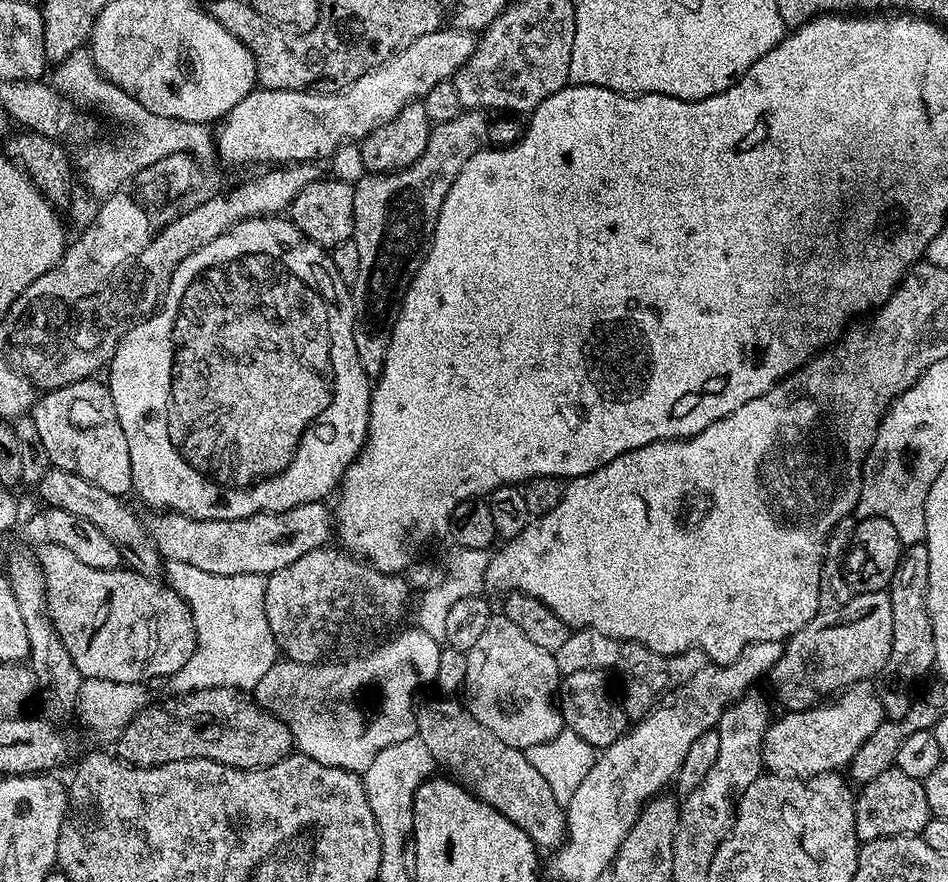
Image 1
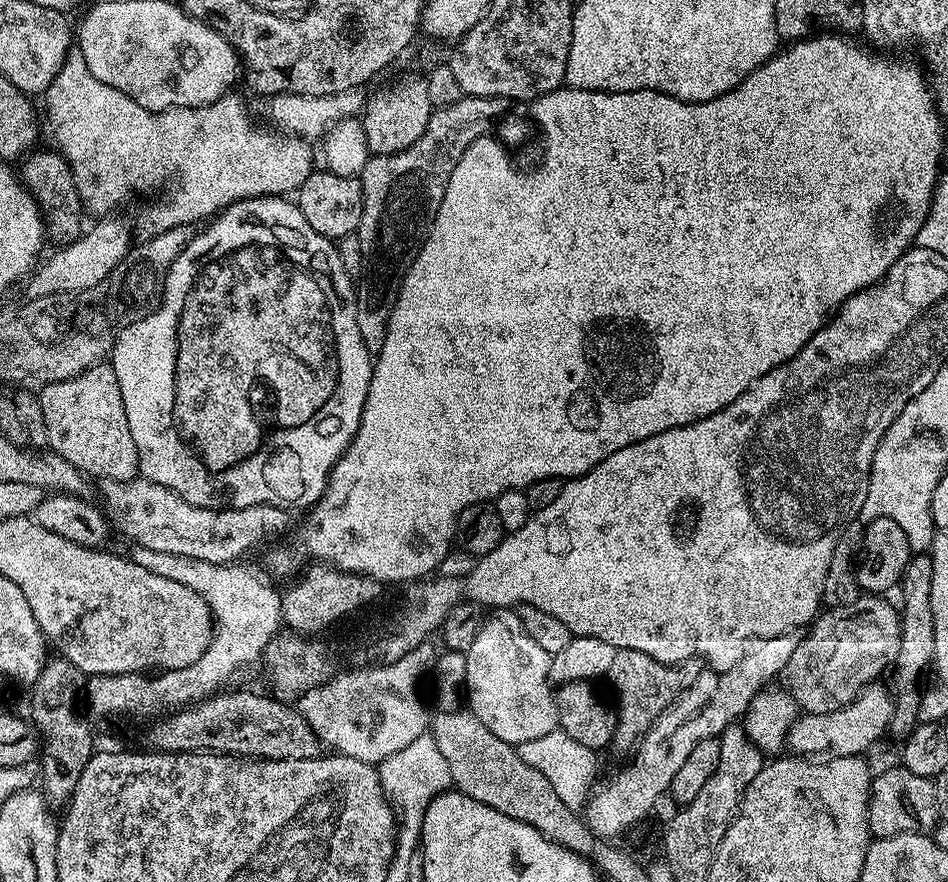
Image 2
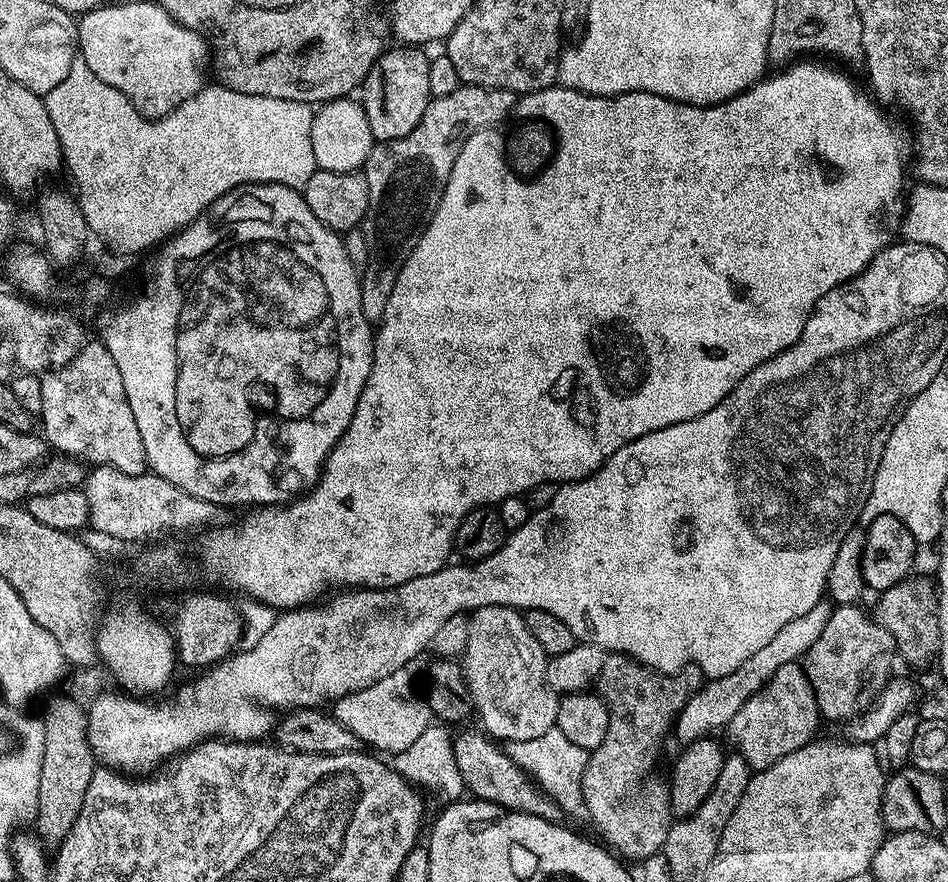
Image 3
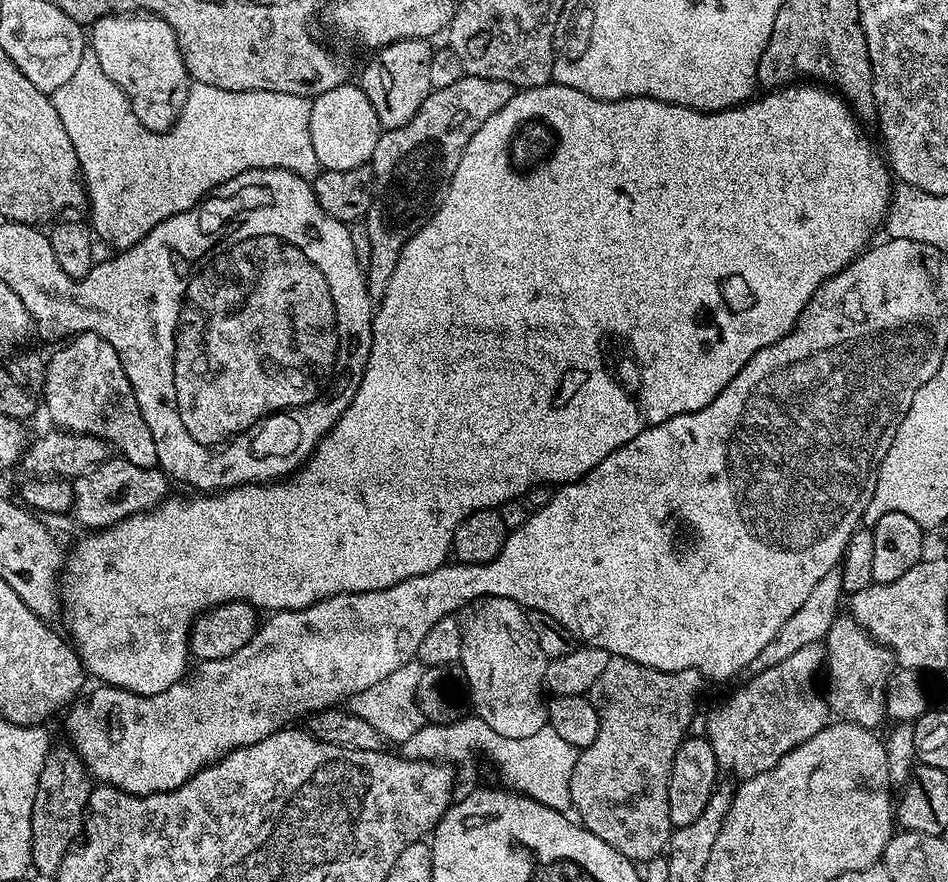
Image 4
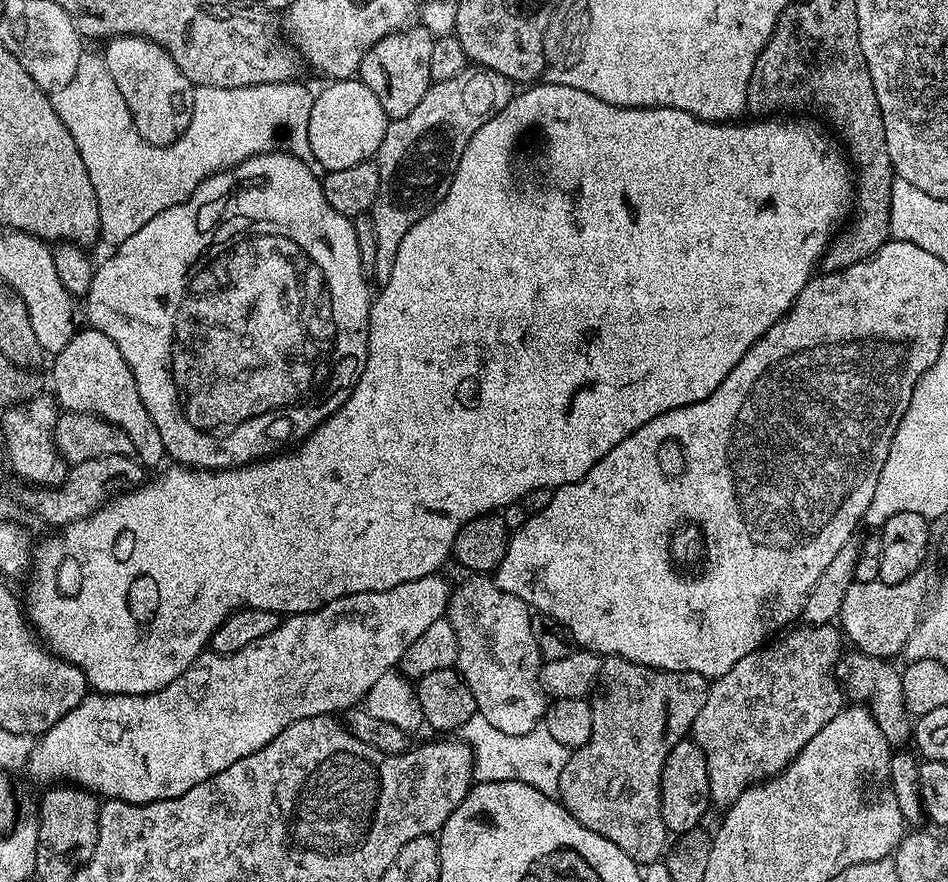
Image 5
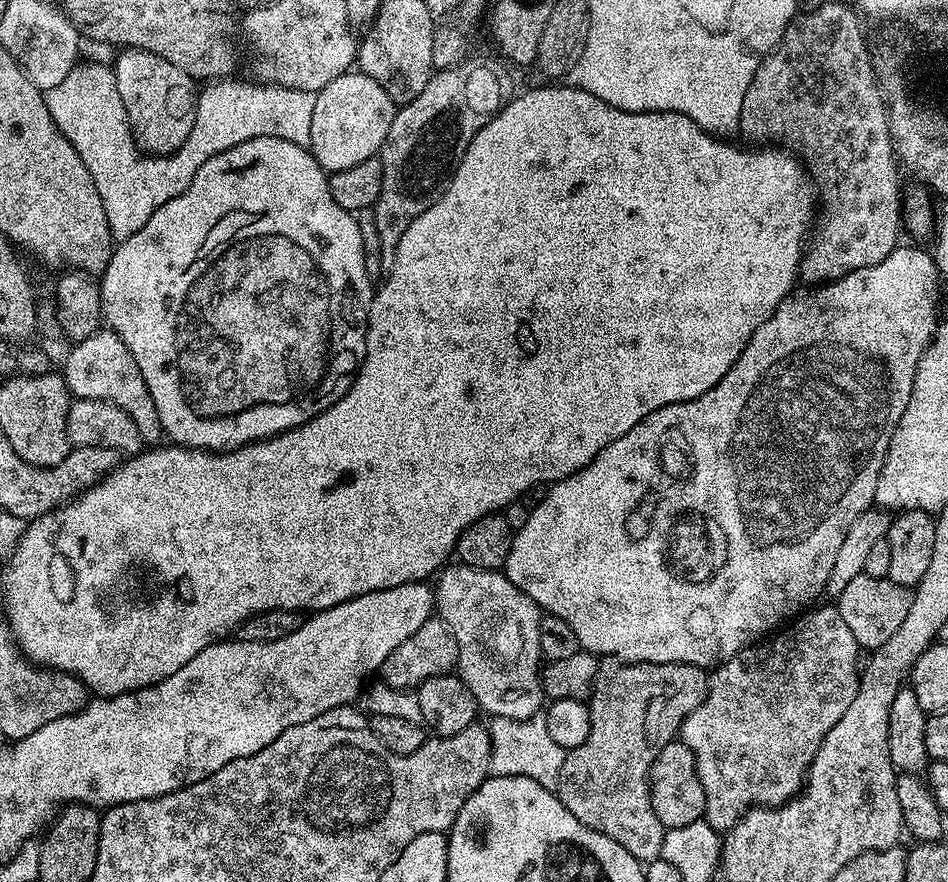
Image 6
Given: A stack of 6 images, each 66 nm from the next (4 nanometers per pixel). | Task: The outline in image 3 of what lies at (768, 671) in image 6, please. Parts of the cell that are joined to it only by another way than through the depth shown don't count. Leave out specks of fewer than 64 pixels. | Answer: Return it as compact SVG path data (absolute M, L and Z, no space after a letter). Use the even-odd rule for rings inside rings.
M799 663L787 664L766 681L758 694L748 699L738 714L734 714L728 723L726 735L732 739L736 747L733 749L748 763L748 767L759 770L774 766L774 762L786 758L786 754L794 754L794 750L813 743L812 734L816 730L816 723L821 723L821 720L814 692L803 667Z

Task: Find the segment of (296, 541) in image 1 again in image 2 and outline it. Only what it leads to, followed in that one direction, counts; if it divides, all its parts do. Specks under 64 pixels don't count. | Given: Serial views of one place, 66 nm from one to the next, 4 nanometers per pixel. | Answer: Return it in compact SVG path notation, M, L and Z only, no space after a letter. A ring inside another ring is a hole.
M137 478L135 480L103 481L103 511L124 536L129 536L133 545L146 550L158 550L162 554L178 554L182 558L201 560L211 564L234 564L245 559L247 552L252 552L263 540L272 540L280 536L292 524L291 511L276 508L273 504L259 504L245 508L203 508L186 502L178 494L166 490L166 486L158 486L154 482Z

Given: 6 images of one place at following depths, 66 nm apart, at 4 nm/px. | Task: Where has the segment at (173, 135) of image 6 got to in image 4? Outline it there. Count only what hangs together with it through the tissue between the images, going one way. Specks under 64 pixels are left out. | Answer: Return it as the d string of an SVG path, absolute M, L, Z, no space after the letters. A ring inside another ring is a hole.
M113 14L104 16L90 28L90 51L98 58L106 78L126 94L138 122L151 132L165 132L182 114L184 103L188 101L190 77L176 35L165 20L159 20L151 14Z

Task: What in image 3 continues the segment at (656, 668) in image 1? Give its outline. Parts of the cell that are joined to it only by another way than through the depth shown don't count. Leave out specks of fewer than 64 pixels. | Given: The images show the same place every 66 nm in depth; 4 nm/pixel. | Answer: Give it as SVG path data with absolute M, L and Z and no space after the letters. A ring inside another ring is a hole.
M608 654L602 662L602 674L598 674L594 685L595 691L606 702L606 710L610 714L610 726L606 726L606 738L602 738L602 746L598 746L588 754L586 774L582 774L583 811L588 812L593 826L600 831L599 839L617 857L625 861L639 862L650 858L650 854L661 851L666 842L666 834L670 834L674 823L672 803L668 797L668 784L648 781L648 775L656 764L656 755L660 752L660 743L663 742L664 735L667 732L669 735L673 731L676 718L684 709L684 704L690 695L689 689L684 689L680 678L676 674L655 672L630 656Z

